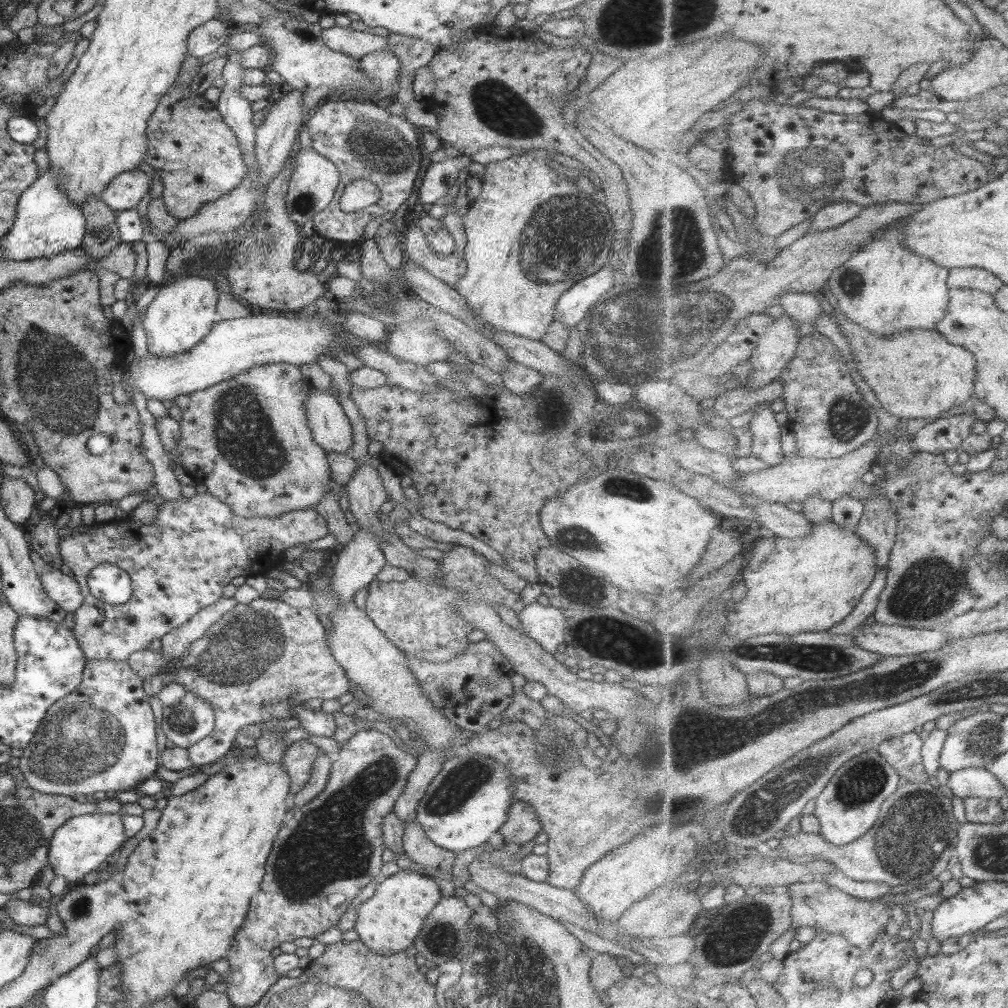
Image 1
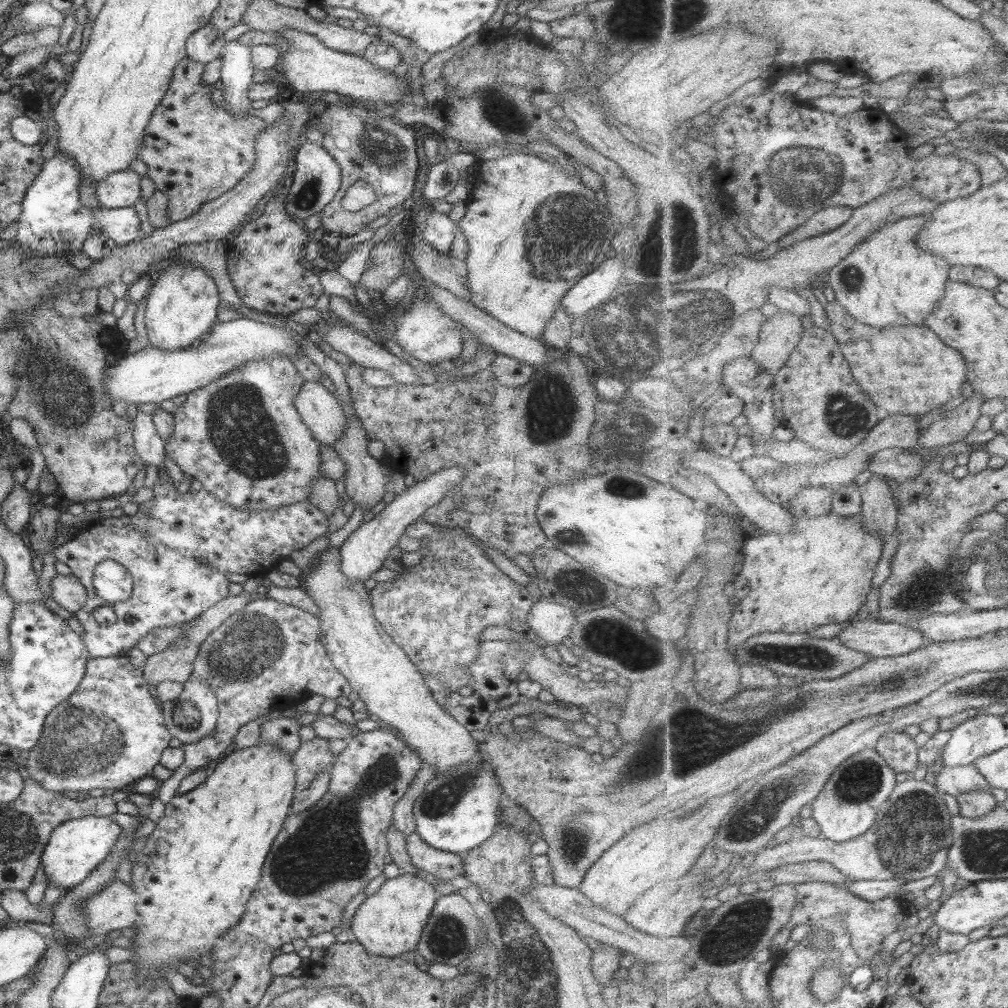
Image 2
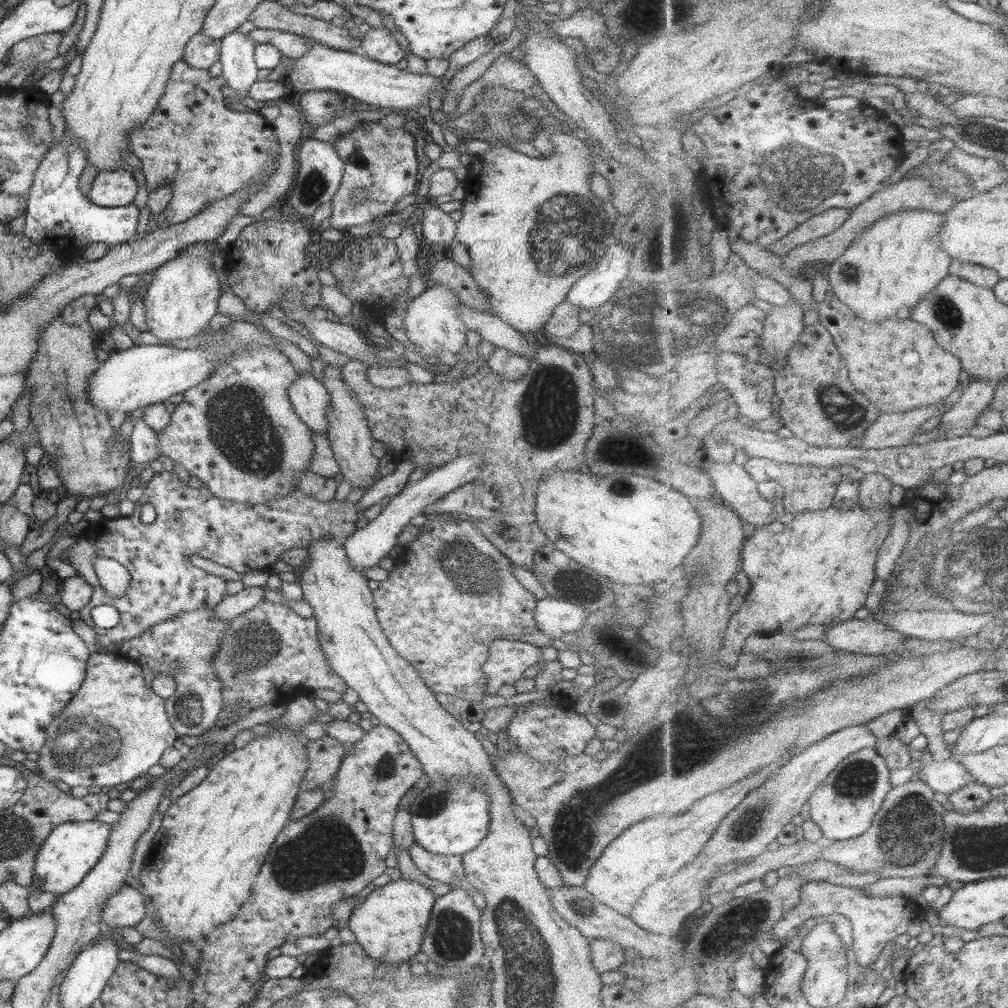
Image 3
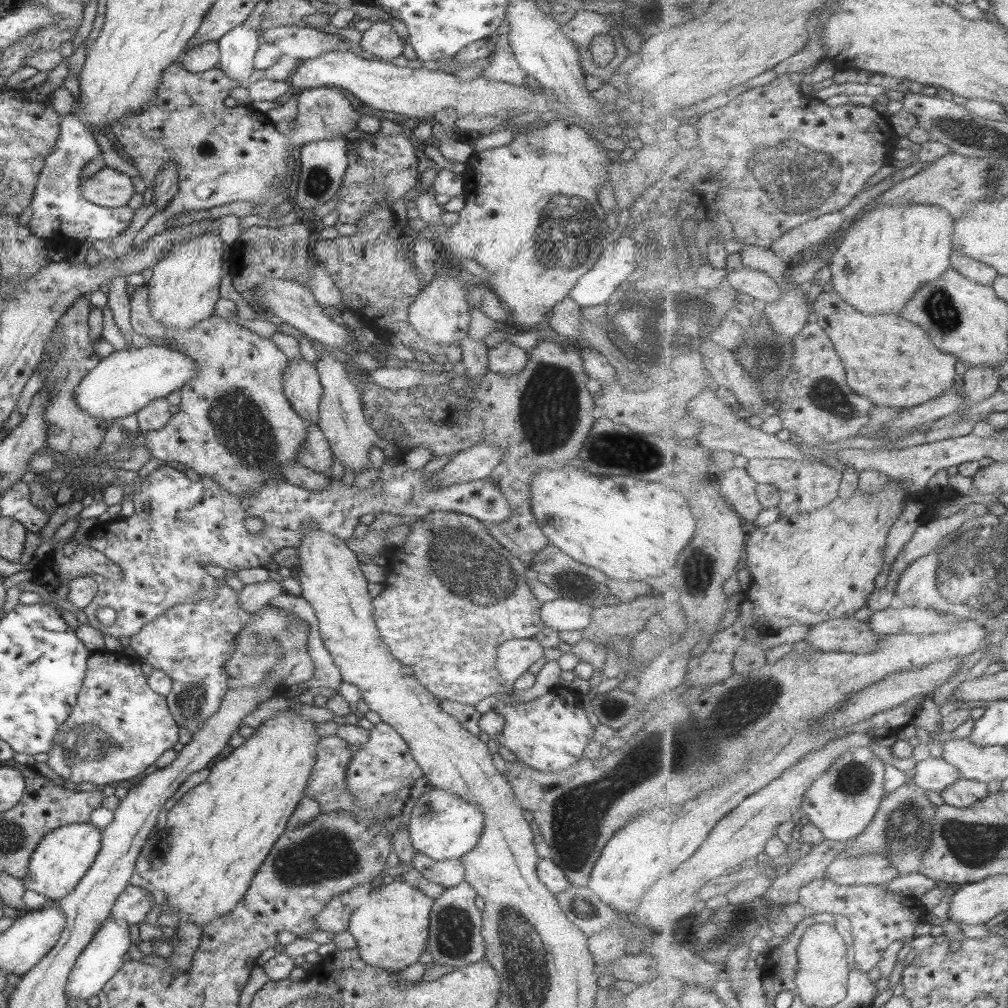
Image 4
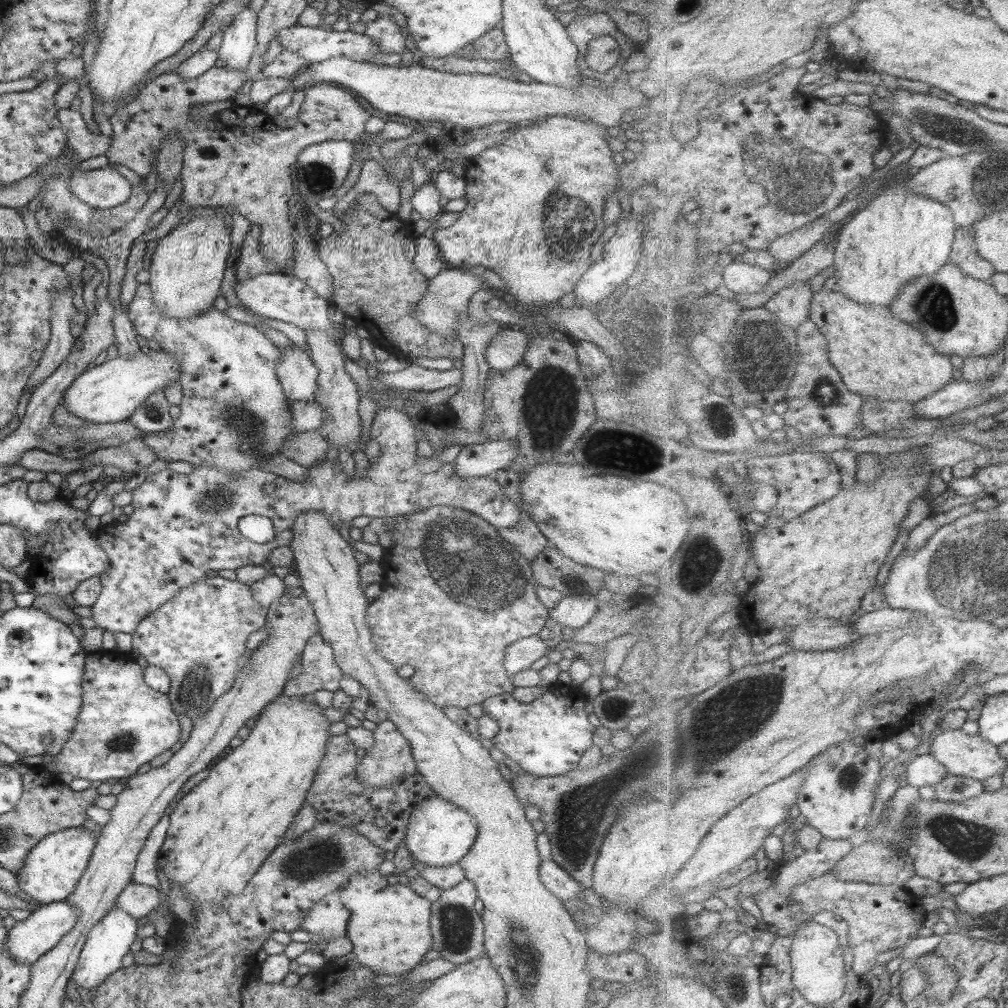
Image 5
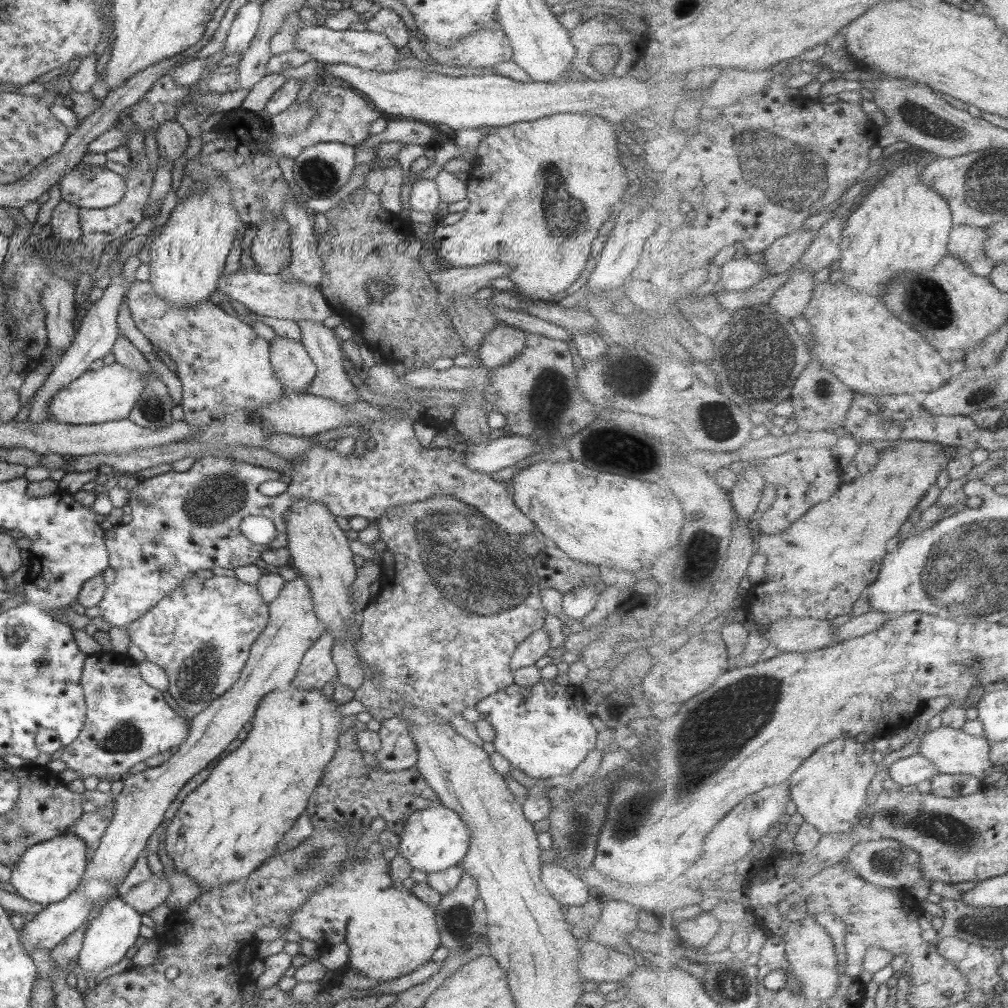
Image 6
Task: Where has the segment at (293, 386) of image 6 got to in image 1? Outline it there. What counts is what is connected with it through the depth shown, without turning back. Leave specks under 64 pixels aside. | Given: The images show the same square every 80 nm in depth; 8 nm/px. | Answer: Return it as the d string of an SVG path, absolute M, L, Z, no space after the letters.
M310 387L302 404L312 439L325 452L347 453L351 427L338 400L327 391Z

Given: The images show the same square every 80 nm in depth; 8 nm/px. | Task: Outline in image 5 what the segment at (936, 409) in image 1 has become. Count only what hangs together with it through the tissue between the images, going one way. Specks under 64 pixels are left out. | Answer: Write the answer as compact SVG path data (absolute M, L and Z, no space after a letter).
M821 288L812 298L809 318L816 322L819 330L827 337L831 362L841 373L851 392L863 397L881 400L908 400L912 403L926 399L953 380L953 364L949 356L939 354L925 338L923 332L909 326L907 322L893 316L889 308L866 305L849 298L843 291Z

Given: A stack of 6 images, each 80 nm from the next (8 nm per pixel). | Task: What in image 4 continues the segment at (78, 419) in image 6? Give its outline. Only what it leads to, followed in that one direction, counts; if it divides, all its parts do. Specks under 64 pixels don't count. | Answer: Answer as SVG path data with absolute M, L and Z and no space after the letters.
M155 345L113 351L101 359L81 380L72 392L79 410L93 418L109 423L117 418L135 414L149 401L179 390L194 375L194 362L184 354Z

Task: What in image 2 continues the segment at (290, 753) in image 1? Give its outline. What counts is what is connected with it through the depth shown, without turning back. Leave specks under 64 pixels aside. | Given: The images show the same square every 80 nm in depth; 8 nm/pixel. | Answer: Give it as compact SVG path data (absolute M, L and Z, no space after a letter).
M316 736L314 739L303 741L292 753L296 793L305 790L317 774L333 763L334 757L335 754L330 751L327 739Z

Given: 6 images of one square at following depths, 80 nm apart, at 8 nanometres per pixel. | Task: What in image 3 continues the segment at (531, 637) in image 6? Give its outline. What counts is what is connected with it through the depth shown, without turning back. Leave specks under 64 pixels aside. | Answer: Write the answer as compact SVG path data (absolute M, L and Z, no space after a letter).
M495 639L488 646L488 659L482 666L487 679L485 695L504 699L515 696L514 685L524 670L540 661L540 650L526 642Z

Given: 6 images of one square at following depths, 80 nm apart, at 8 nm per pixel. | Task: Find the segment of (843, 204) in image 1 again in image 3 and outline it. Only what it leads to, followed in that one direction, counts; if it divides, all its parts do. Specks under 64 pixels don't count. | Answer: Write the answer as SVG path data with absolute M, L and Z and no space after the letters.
M833 208L810 218L803 225L799 225L795 230L792 230L787 236L770 245L769 249L777 256L788 256L789 252L795 250L800 244L811 242L841 228L852 214L849 211L847 209Z

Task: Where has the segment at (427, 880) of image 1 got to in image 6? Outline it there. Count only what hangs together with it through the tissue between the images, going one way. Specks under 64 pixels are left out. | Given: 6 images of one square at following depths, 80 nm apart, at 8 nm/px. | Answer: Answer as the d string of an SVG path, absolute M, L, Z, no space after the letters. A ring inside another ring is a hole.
M391 886L377 892L375 900L347 924L344 942L349 948L345 964L362 976L382 982L405 976L420 964L429 962L431 954L440 946L440 936L434 909L407 889ZM369 912L375 912L377 918L369 920Z

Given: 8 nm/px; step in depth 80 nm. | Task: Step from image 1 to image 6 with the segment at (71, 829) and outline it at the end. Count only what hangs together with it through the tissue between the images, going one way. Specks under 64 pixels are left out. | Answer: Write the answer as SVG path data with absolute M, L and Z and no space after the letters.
M63 834L28 846L10 868L9 884L21 898L38 905L63 900L77 888L86 865L85 843L74 834Z

